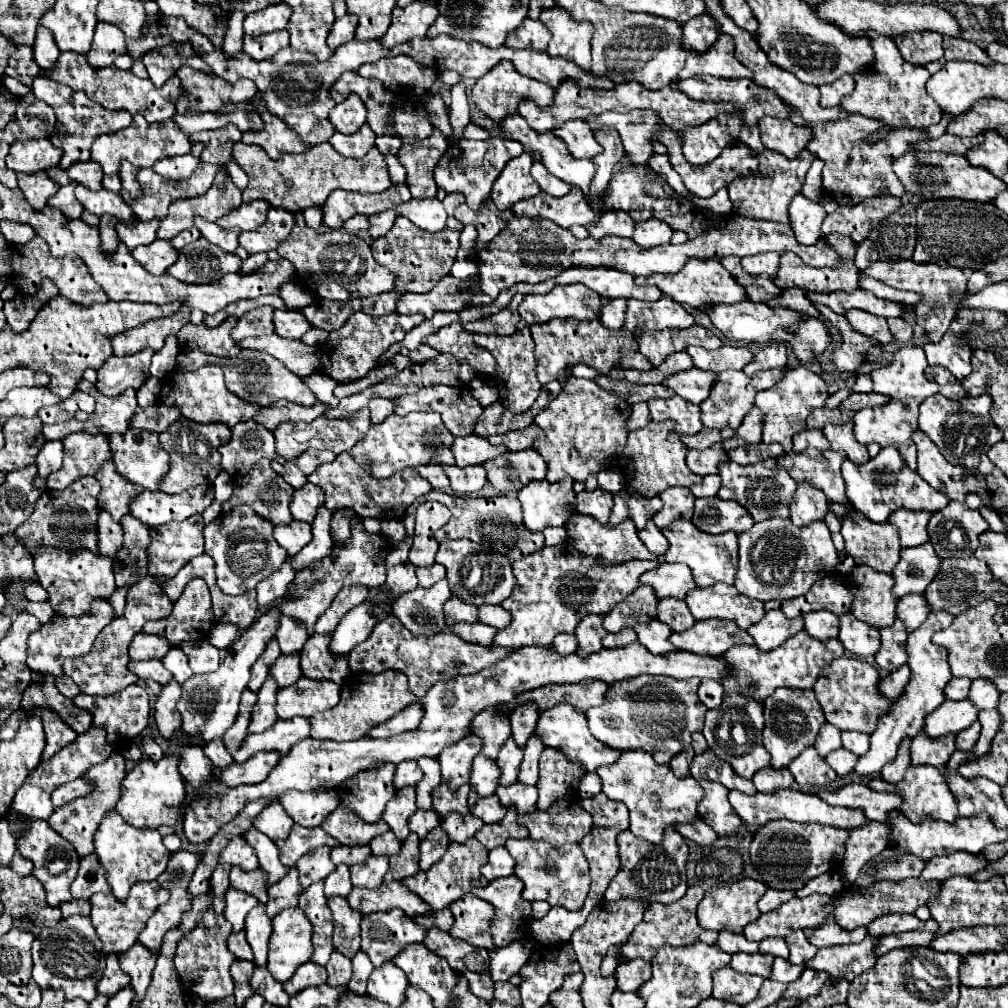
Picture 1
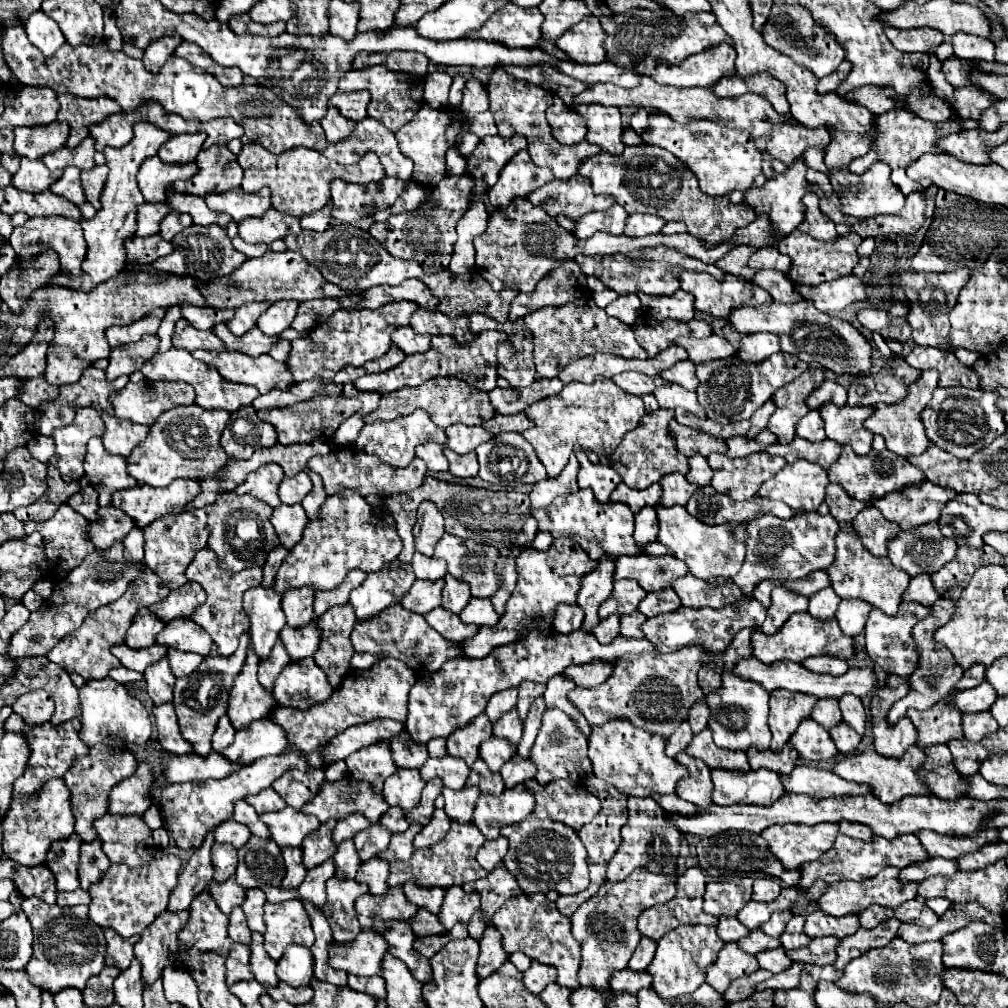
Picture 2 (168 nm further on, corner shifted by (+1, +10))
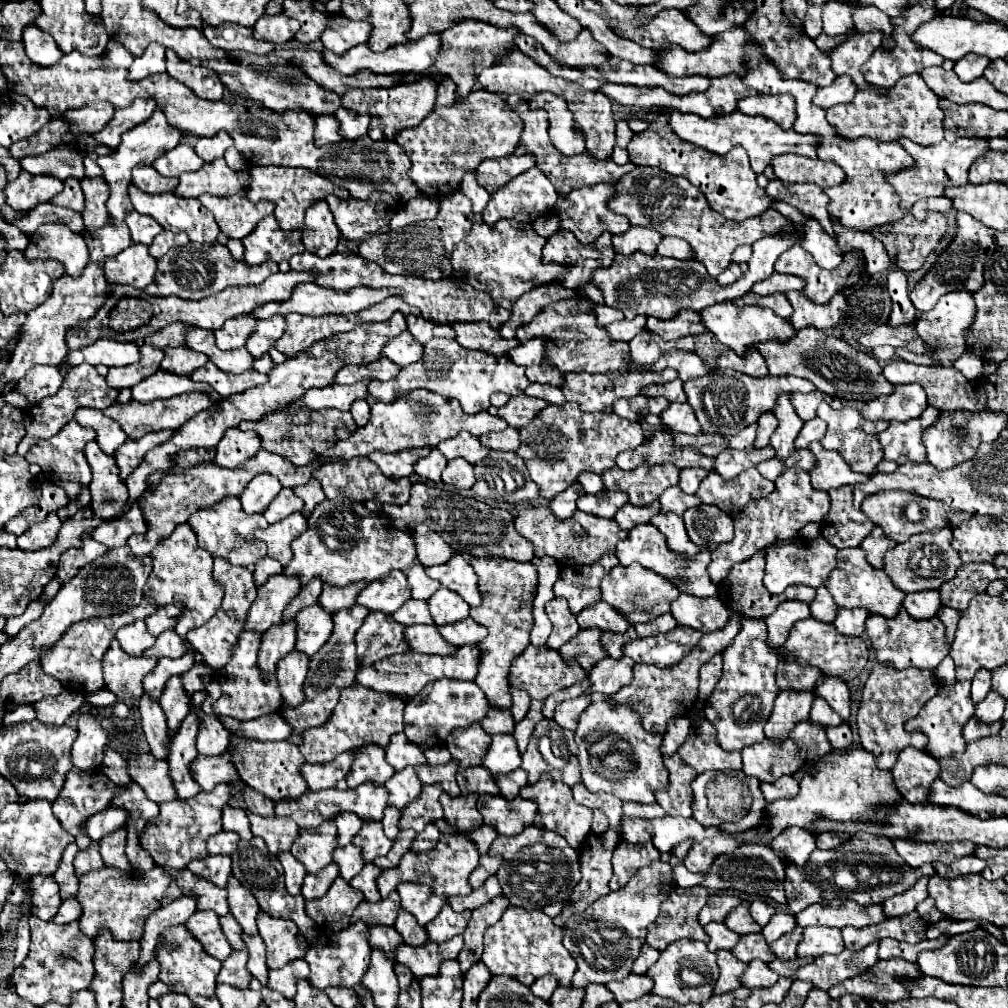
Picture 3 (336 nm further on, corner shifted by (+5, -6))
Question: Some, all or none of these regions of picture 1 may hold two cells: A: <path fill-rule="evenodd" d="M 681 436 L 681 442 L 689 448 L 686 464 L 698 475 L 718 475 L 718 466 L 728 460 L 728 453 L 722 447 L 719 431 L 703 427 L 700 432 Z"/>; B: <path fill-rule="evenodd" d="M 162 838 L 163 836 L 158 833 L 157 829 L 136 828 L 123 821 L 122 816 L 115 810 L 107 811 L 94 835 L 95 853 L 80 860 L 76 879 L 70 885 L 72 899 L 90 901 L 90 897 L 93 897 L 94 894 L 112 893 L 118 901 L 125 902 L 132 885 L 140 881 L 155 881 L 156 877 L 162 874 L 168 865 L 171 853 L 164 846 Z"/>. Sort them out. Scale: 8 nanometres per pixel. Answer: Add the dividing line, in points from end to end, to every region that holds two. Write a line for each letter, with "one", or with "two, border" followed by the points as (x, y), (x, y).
A: two, border (719, 441), (702, 449), (689, 449)
B: two, border (96, 853), (104, 873), (111, 892)

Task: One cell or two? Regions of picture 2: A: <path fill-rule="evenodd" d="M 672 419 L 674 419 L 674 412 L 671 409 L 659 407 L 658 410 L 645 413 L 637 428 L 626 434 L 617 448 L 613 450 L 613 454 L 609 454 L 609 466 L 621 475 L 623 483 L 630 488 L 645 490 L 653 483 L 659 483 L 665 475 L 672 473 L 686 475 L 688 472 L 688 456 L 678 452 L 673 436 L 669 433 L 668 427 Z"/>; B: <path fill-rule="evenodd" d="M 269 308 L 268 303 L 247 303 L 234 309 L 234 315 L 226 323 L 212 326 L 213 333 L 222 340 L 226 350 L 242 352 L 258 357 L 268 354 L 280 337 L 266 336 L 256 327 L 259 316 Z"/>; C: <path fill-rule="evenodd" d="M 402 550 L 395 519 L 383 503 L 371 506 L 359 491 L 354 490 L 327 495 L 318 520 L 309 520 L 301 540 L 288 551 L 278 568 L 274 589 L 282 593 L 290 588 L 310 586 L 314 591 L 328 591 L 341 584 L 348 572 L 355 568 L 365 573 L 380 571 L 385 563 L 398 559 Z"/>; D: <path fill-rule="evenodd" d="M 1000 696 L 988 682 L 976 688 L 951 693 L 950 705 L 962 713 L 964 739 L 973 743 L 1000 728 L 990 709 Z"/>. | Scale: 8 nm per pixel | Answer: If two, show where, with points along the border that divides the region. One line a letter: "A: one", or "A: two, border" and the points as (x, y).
A: one
B: two, border (226, 323), (226, 326), (235, 335), (240, 335), (256, 327)
C: one
D: two, border (989, 710), (965, 712), (962, 714)

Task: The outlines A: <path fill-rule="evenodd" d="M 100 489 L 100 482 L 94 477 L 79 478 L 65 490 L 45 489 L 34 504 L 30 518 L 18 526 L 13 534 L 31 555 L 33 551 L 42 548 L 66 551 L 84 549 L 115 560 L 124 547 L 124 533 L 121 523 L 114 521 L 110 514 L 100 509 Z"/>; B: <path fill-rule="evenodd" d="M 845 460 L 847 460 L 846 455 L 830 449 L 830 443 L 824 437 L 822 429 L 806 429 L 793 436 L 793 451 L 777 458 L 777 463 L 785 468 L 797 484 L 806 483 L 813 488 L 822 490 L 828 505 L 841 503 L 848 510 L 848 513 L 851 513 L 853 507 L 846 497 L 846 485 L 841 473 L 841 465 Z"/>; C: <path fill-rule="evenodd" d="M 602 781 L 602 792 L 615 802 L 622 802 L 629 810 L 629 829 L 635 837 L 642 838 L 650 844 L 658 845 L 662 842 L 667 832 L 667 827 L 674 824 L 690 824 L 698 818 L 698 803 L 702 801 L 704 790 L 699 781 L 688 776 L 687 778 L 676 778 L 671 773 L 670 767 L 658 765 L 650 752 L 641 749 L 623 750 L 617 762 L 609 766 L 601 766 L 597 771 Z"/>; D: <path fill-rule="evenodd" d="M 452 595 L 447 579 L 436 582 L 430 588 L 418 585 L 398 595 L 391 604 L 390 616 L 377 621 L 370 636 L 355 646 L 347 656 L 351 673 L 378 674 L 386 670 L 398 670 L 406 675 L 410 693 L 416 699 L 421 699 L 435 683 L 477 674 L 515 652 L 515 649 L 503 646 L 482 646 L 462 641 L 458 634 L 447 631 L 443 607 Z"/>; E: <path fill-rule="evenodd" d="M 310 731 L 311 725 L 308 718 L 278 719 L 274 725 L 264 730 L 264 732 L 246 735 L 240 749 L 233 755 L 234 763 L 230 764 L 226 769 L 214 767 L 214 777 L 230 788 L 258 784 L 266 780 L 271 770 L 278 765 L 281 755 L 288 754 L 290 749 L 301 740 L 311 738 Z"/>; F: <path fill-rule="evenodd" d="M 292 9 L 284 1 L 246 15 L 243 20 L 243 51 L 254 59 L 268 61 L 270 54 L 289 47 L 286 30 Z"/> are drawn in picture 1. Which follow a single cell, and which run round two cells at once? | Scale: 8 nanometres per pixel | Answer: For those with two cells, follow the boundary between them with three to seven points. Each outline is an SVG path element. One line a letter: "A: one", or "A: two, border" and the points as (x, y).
A: two, border (101, 509), (98, 512), (96, 523), (99, 554)
B: two, border (829, 449), (819, 450), (814, 447), (808, 447), (801, 451), (793, 451)
C: one
D: two, border (390, 613), (416, 636), (430, 636), (445, 630)
E: two, border (280, 755), (274, 749), (261, 750), (244, 761), (234, 762)
F: two, border (285, 29), (269, 31), (256, 36), (245, 36)

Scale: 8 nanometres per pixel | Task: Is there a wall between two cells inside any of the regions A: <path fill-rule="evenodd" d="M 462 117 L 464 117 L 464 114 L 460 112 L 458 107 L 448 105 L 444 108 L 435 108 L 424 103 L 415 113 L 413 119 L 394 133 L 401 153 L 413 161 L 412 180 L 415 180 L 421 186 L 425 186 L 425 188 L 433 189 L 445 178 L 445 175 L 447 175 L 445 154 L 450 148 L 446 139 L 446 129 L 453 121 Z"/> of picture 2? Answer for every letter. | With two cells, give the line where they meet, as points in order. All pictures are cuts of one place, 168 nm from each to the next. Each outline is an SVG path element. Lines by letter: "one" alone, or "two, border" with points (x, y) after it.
A: one

